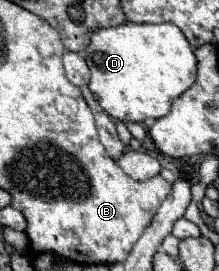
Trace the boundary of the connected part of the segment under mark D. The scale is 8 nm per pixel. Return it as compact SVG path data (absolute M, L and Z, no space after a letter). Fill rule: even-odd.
M122 23L110 29L98 29L92 33L90 45L86 47L86 61L92 73L88 83L90 91L110 117L124 123L142 123L146 119L164 117L170 111L170 103L196 81L196 57L192 53L192 47L186 41L184 33L172 23Z

